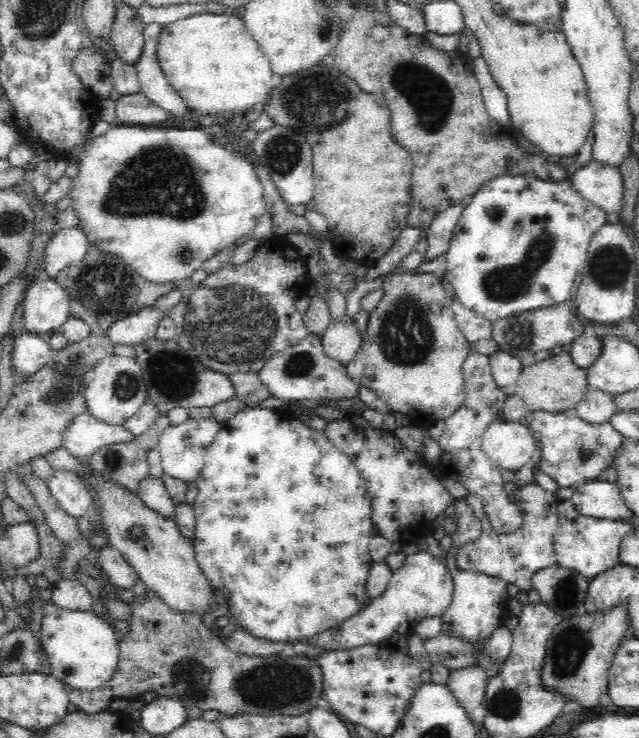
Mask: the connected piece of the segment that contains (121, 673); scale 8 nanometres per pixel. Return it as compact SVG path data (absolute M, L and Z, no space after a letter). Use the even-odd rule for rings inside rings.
M148 589L145 594L134 595L134 600L128 604L130 610L132 610L132 618L128 620L128 628L130 632L118 642L119 655L116 665L116 670L113 675L109 677L107 681L99 689L92 689L91 691L84 691L77 688L68 690L69 702L76 706L78 711L85 712L86 714L96 714L108 709L111 705L111 701L116 698L142 698L146 692L154 692L156 696L164 697L175 697L176 699L183 702L186 707L200 708L203 711L215 711L222 716L233 717L236 715L243 715L248 713L249 715L286 715L286 716L296 716L296 715L306 715L312 708L322 705L324 703L324 692L323 692L323 672L318 666L318 663L309 658L306 655L296 655L296 656L286 656L284 653L279 653L276 655L270 655L266 657L248 656L240 654L236 651L228 649L222 639L217 638L217 635L212 632L211 626L206 626L202 621L202 617L197 613L185 613L176 611L172 607L169 607L159 596L156 596L154 591Z

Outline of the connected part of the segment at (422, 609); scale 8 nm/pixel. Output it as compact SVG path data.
M418 551L406 557L406 564L393 572L386 590L378 597L369 600L363 611L344 620L332 631L324 632L308 645L322 647L326 651L346 650L355 647L372 646L389 637L408 634L416 624L428 616L441 616L450 606L453 594L453 578L445 566L444 559L428 552Z

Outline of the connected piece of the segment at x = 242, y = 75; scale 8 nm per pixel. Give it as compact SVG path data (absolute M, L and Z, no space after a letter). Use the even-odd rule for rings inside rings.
M197 13L164 25L157 62L188 110L202 115L245 113L272 92L270 62L239 14Z

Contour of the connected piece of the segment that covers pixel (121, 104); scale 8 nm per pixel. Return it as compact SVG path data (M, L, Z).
M142 92L121 96L121 98L117 100L116 114L117 124L142 126L152 126L154 122L164 122L169 115L163 108L160 108L158 105L148 100Z

